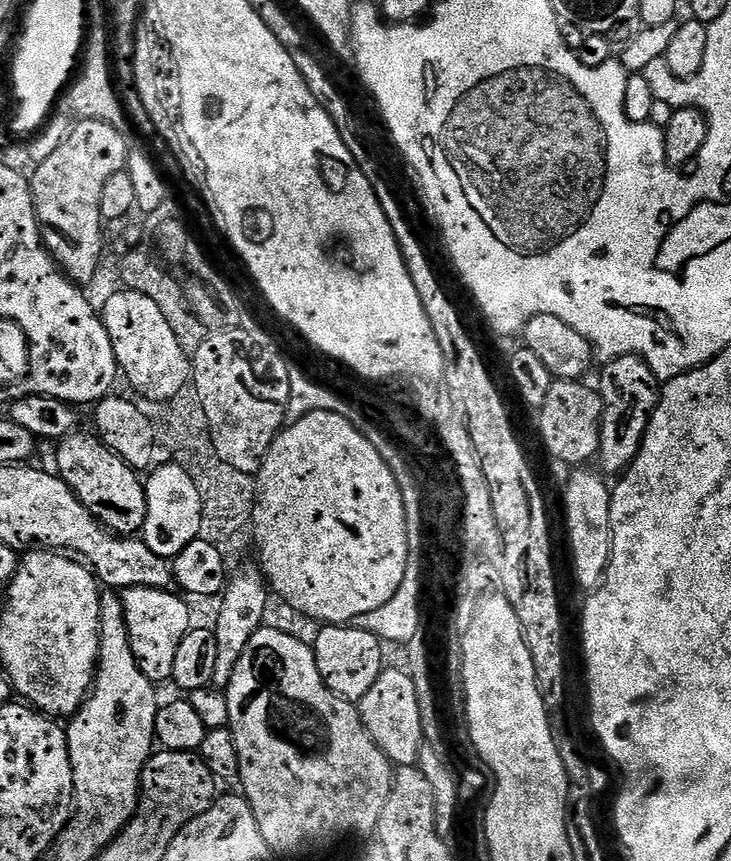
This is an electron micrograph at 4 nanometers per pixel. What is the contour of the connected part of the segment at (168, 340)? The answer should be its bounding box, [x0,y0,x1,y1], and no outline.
[102,290,192,402]

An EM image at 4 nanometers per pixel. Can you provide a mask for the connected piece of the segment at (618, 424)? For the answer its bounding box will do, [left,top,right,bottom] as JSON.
[598,356,662,474]

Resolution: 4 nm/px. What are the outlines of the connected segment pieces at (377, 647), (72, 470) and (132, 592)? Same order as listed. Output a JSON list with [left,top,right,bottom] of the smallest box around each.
[[314,624,385,702],[56,431,148,535],[122,588,193,682]]

